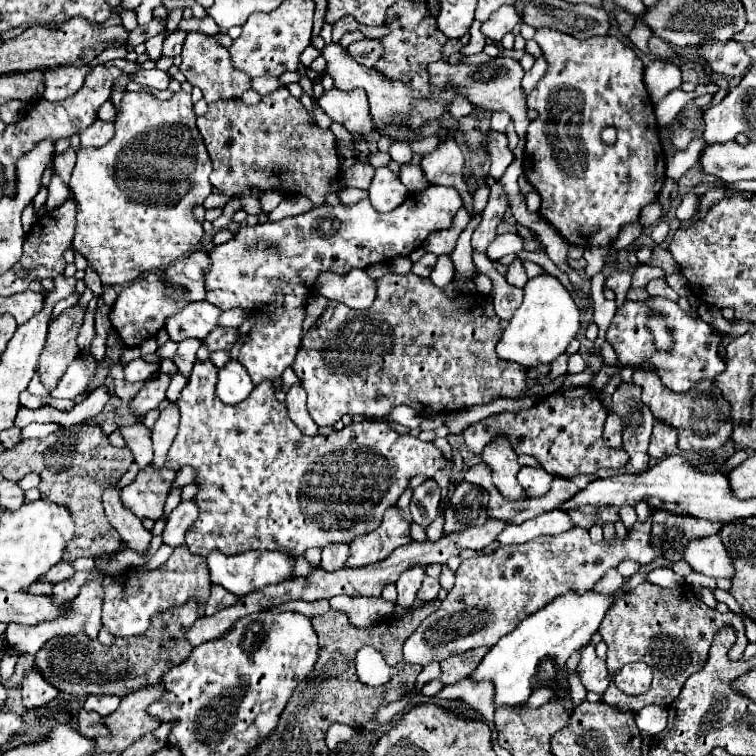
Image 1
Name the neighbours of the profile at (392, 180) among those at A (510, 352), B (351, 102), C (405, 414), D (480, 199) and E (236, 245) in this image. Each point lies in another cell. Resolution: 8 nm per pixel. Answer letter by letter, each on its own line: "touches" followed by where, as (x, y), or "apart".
A: apart
B: apart
C: apart
D: apart
E: touches (385, 211)

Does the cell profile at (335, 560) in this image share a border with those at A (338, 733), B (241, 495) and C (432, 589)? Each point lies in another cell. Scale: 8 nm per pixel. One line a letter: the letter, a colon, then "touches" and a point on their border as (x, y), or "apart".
A: apart
B: touches (336, 542)
C: apart

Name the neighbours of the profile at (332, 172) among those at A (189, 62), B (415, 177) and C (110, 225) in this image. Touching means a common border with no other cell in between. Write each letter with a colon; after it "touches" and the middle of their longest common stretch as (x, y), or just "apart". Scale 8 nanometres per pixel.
A: touches (223, 99)
B: apart
C: touches (206, 151)

